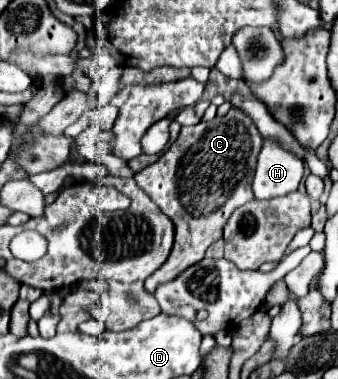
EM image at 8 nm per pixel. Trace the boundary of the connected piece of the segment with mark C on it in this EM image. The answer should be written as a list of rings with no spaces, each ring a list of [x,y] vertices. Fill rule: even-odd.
[[[231,108],[223,118],[215,116],[197,126],[183,126],[179,138],[161,158],[135,174],[139,188],[167,214],[175,224],[175,244],[169,260],[147,278],[145,288],[153,292],[161,282],[169,282],[185,268],[203,260],[205,250],[223,236],[223,228],[239,206],[253,200],[251,180],[257,164],[257,152],[263,138],[255,124],[239,110]]]

